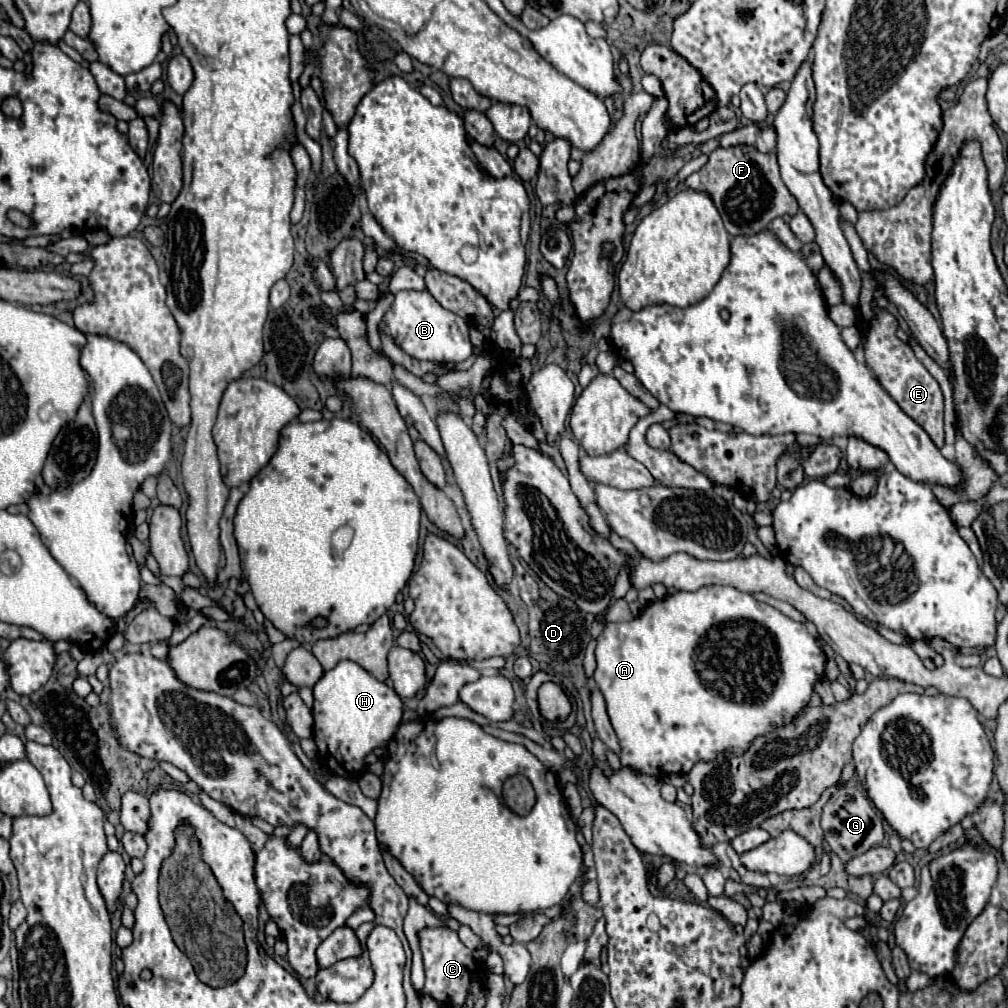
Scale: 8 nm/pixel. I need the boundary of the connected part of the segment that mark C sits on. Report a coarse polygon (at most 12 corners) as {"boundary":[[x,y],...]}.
{"boundary":[[451,929],[419,933],[423,993],[463,1005],[473,979],[473,951]]}

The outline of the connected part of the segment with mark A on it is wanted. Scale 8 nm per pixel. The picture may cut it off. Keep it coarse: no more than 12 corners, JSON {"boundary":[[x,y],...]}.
{"boundary":[[723,585],[597,637],[621,765],[687,775],[791,723],[803,623]]}

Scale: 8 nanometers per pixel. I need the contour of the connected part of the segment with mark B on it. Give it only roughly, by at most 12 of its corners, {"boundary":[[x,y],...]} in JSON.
{"boundary":[[399,291],[379,331],[415,359],[461,363],[467,319]]}

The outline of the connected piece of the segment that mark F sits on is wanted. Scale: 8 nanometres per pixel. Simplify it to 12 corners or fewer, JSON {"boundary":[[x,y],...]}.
{"boundary":[[715,149],[685,185],[731,237],[799,211],[775,153]]}

